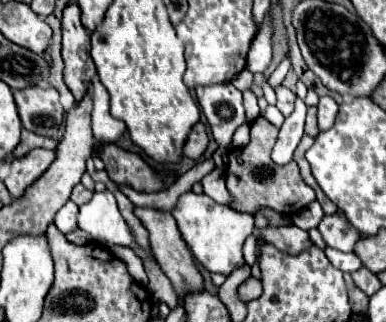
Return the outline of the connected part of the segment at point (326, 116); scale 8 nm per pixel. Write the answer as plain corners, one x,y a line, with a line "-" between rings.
321,97
317,109
319,109
319,113
317,113
319,129
325,131
325,129
333,127
335,117
337,117
337,103
335,103
335,99
333,97

